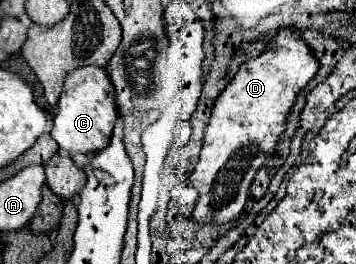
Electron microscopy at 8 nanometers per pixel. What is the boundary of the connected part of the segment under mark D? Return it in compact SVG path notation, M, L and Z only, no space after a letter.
M289 28L279 30L263 54L239 68L215 102L205 130L201 158L191 174L191 186L199 192L199 202L193 212L195 222L227 224L241 214L249 200L249 188L257 170L267 164L267 154L271 156L275 152L299 92L315 78L317 70L319 62L313 56L313 50L303 42L297 30Z

